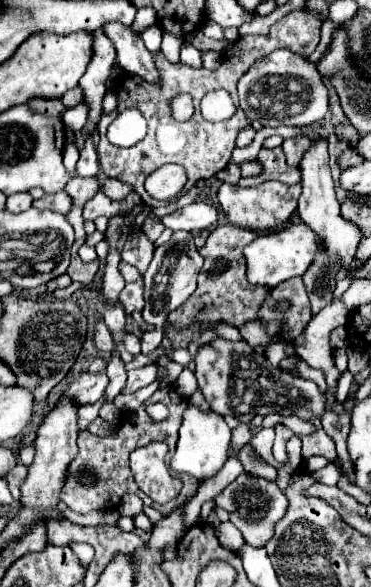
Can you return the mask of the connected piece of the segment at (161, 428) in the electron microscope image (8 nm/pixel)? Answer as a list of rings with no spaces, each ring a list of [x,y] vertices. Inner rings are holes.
[[[166,386],[162,390],[158,390],[150,400],[146,400],[140,408],[136,408],[134,412],[126,412],[122,416],[122,422],[118,426],[116,432],[112,432],[110,436],[102,436],[96,440],[78,440],[78,456],[72,460],[64,486],[60,490],[60,500],[70,508],[76,510],[80,514],[92,512],[92,510],[110,510],[110,508],[118,508],[120,500],[124,494],[136,494],[136,496],[144,496],[132,474],[130,474],[130,466],[128,466],[128,456],[132,450],[146,446],[154,440],[160,440],[164,444],[168,444],[169,452],[166,458],[171,458],[176,448],[176,438],[178,438],[178,428],[180,428],[180,418],[184,414],[184,406],[188,406],[188,402],[178,396],[178,392],[172,386]],[[148,402],[164,402],[170,408],[170,418],[164,422],[152,422],[146,416],[146,406]]]

